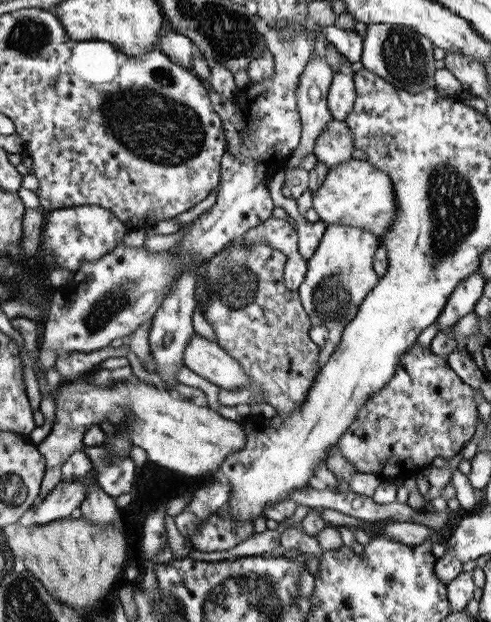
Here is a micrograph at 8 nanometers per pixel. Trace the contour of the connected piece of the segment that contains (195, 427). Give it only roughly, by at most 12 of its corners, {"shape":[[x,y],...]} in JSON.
{"shape":[[135,377],[62,383],[36,446],[47,471],[33,511],[83,451],[125,424],[149,461],[196,482],[243,449],[245,430]]}

